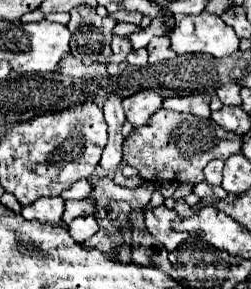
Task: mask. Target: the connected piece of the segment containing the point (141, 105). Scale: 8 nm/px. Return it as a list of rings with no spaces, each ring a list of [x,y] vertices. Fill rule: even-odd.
[[[139,91],[131,97],[125,97],[123,99],[123,109],[125,109],[125,115],[127,119],[135,125],[135,127],[141,127],[145,125],[145,121],[149,121],[149,117],[161,109],[161,103],[163,103],[163,97],[157,93],[157,91]]]

